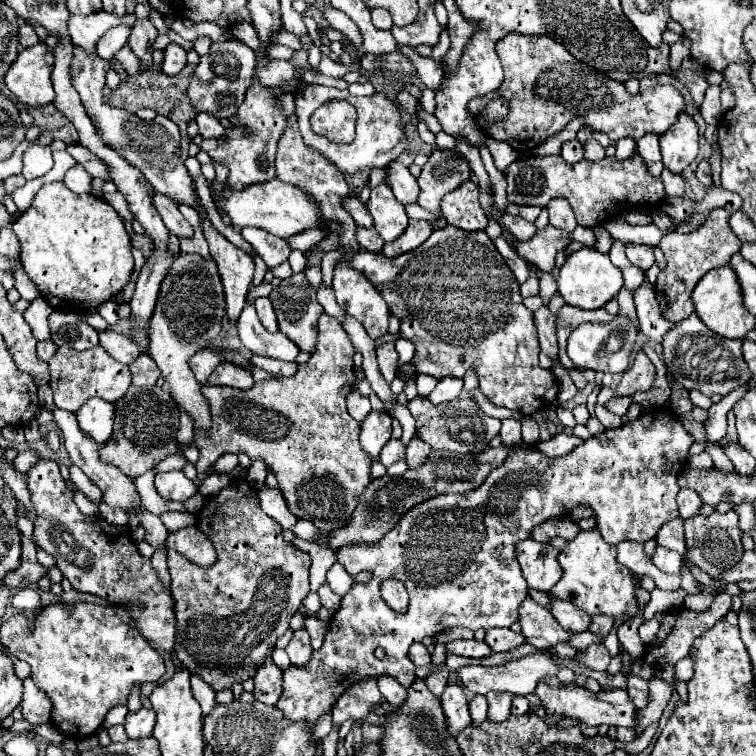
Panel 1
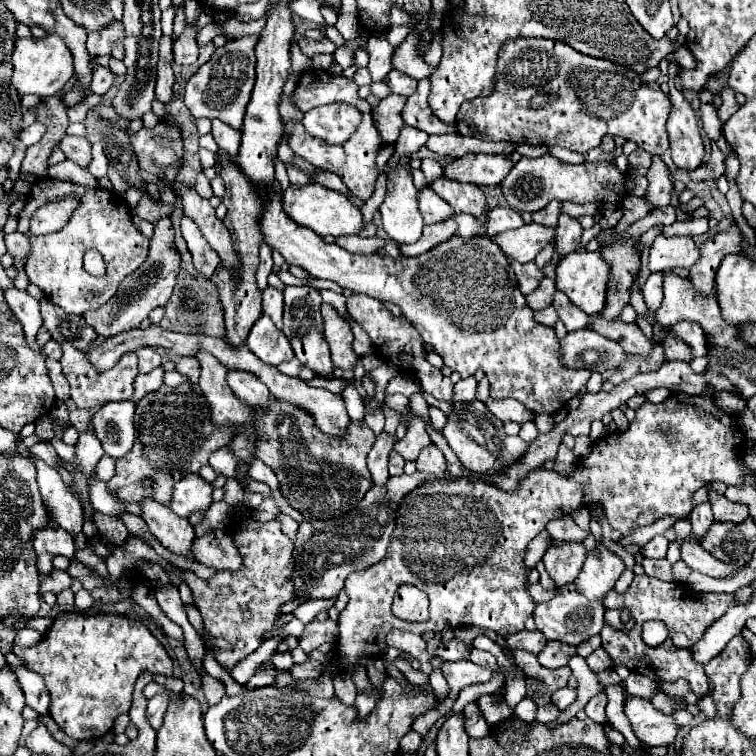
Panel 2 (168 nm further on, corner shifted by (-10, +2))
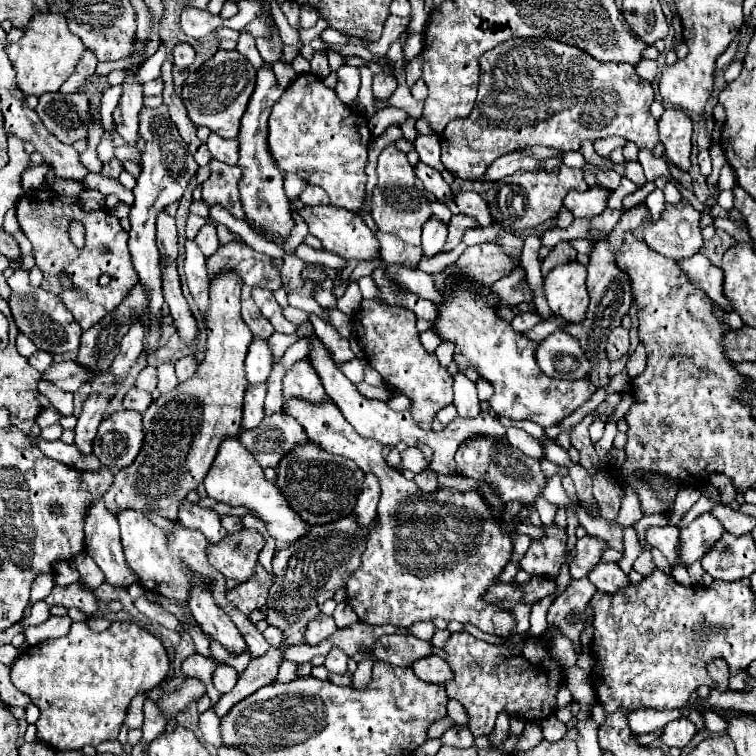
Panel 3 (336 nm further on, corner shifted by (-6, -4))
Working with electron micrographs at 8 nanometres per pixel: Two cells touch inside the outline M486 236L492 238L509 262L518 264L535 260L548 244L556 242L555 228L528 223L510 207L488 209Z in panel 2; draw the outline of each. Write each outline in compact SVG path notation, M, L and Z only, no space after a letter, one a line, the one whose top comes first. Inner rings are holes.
M495 207L488 209L488 222L486 222L486 236L489 238L511 229L517 229L519 226L525 225L526 221L521 217L521 214L516 213L510 207Z
M531 222L517 229L502 231L494 235L492 240L509 262L529 263L544 247L556 242L555 228Z

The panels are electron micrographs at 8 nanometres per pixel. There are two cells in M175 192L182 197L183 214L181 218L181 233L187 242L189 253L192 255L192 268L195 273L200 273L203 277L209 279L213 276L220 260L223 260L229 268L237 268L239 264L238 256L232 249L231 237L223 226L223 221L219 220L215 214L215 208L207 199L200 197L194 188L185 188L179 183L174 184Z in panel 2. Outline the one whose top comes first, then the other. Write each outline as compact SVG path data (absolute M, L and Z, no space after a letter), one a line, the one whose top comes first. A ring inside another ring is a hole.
M179 183L174 184L175 192L182 197L183 214L195 222L203 234L204 240L217 251L220 260L223 260L229 268L237 268L238 256L232 249L231 237L215 214L215 208L207 199L200 197L194 188L185 188Z
M182 217L180 223L182 237L185 238L189 253L193 257L193 271L209 279L220 263L219 254L209 245L207 240L204 240L203 234L189 217Z

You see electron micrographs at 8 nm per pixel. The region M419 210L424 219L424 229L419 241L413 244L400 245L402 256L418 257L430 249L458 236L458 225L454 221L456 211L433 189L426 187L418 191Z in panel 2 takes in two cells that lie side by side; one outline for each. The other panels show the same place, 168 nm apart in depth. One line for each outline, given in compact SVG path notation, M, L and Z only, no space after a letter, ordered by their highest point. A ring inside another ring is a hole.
M426 187L418 191L419 210L424 219L424 226L442 224L455 216L456 211L444 199L441 199L433 189Z
M453 218L442 222L442 224L424 226L419 241L413 244L400 245L400 253L402 256L418 257L456 236L458 236L458 225Z

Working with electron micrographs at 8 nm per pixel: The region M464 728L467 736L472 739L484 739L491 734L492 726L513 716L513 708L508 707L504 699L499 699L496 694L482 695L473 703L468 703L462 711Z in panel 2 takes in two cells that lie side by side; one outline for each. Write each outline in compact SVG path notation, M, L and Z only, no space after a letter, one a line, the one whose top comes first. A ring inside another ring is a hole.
M496 694L482 695L474 703L478 705L484 721L487 721L489 726L513 716L513 708L508 707L504 699L499 699Z
M468 703L462 711L464 718L464 728L467 736L472 739L484 739L491 734L492 726L484 721L483 715L479 711L477 704Z

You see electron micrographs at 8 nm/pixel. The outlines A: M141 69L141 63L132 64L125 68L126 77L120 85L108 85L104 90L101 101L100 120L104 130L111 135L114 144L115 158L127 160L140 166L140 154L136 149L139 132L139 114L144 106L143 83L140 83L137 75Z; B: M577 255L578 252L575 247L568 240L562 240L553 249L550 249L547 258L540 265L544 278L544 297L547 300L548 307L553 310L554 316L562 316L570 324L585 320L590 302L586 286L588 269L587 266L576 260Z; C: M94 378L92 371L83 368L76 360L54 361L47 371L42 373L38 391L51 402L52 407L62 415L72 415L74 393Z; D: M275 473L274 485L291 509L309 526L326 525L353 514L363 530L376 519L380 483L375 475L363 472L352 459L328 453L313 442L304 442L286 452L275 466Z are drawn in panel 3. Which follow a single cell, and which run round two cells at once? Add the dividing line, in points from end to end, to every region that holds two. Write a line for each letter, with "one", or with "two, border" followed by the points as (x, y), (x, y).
A: two, border (120, 85), (122, 92), (111, 117), (114, 129), (123, 142), (114, 147)
B: two, border (576, 261), (569, 261), (555, 266), (544, 278)
C: two, border (42, 379), (46, 378), (56, 386), (72, 392)
D: two, border (366, 474), (362, 481), (362, 488), (355, 499), (353, 513)

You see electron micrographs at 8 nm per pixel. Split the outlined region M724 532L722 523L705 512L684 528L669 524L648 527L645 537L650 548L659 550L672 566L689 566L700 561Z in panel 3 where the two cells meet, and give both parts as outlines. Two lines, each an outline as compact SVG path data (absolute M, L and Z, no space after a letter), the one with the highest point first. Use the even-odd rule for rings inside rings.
M710 512L699 515L688 526L680 528L680 564L689 566L700 561L724 532L722 523Z
M669 524L648 527L645 537L650 548L659 550L669 564L680 565L680 528Z

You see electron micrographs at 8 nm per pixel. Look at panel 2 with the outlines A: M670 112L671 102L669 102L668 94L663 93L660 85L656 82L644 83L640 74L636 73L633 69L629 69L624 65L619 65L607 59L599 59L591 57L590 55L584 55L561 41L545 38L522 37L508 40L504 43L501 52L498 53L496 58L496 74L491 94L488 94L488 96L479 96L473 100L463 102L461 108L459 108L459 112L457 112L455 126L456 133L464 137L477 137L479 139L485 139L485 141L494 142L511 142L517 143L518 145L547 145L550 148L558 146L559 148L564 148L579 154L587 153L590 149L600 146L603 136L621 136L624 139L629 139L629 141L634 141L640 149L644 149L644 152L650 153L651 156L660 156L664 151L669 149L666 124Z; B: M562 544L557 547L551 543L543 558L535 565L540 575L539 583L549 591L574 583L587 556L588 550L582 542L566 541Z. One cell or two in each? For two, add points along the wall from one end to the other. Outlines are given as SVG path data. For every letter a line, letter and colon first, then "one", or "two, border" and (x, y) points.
A: one
B: two, border (542, 559), (546, 572), (557, 587)

